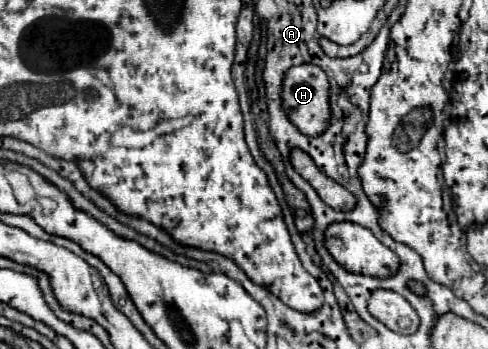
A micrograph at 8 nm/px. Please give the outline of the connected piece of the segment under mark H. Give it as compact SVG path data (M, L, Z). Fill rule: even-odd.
M299 64L285 72L281 100L291 124L305 136L317 136L329 126L329 82L325 72L315 64Z

